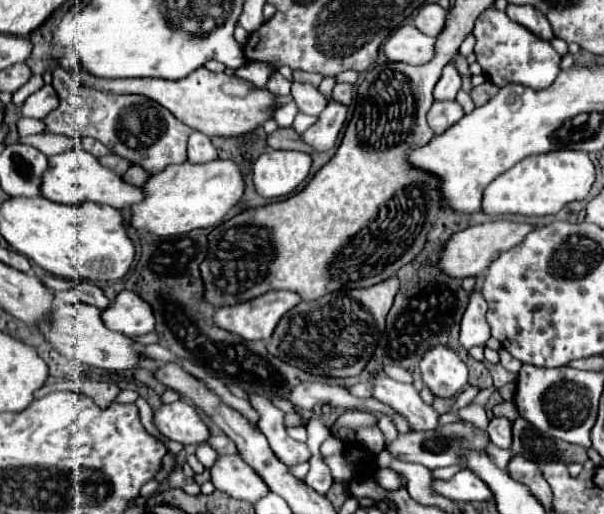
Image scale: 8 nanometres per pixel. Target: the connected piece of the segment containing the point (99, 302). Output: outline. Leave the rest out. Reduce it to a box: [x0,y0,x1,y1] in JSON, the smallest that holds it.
[53,282,109,310]

